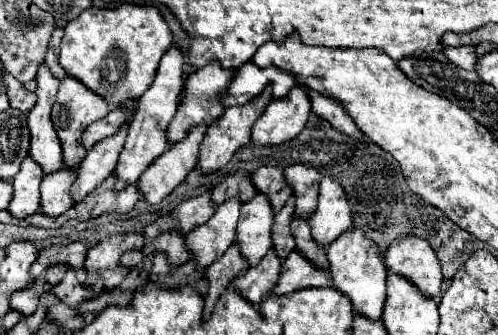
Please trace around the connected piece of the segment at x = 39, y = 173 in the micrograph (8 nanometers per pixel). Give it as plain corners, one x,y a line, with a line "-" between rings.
29,155
21,163
21,171
15,175
13,187
13,199
9,205
9,213
25,219
27,215
33,215
41,209
41,179
43,179
43,169
39,163
35,163

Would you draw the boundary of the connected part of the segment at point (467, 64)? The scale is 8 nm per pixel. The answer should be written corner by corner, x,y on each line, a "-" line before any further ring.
467,45
467,47
441,47
441,53
461,69
471,71
477,65
477,53
475,53
473,45

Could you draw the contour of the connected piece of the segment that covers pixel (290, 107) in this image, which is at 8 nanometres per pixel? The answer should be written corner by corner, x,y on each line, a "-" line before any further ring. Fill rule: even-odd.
293,87
289,95
271,99
253,127
251,141
255,145
279,145
291,141
305,127
309,113
311,103
307,91
303,91
301,87

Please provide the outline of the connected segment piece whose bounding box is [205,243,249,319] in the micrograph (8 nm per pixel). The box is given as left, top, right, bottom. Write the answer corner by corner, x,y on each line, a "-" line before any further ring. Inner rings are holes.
233,243
221,259
217,259
213,265
209,265
205,269
205,277
209,279
209,293
205,297
205,319
213,313
213,307
219,299
219,295
227,289
227,285
241,273
245,271
245,267
249,267
249,261
243,257
241,247
237,243

